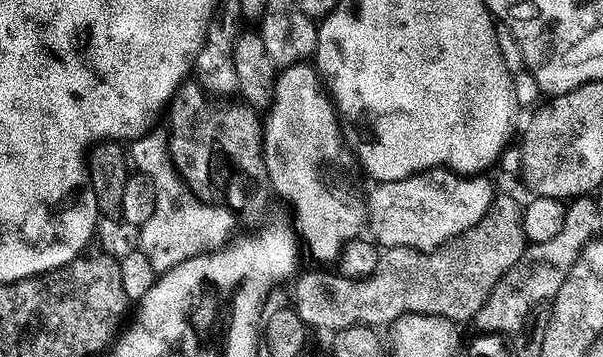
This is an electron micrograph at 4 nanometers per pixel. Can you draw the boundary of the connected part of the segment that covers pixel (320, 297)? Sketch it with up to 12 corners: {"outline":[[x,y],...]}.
{"outline":[[499,195],[439,249],[383,249],[364,279],[309,274],[312,330],[470,322],[528,244]]}

